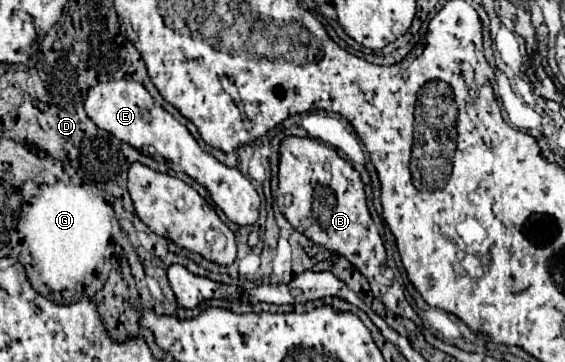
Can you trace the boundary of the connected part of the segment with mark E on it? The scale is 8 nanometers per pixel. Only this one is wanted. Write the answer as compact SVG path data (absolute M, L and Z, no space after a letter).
M133 80L99 82L91 86L91 90L87 92L85 112L99 128L111 132L115 138L131 144L141 152L149 150L149 154L161 156L175 172L183 172L193 180L197 180L199 184L203 184L213 194L211 196L213 202L225 212L225 216L231 222L247 226L259 218L261 200L251 182L239 170L229 168L219 160L215 160L213 156L209 156L191 136L187 126L179 124L169 112L165 112L159 104L155 104L155 100L151 98L151 94L143 84Z

